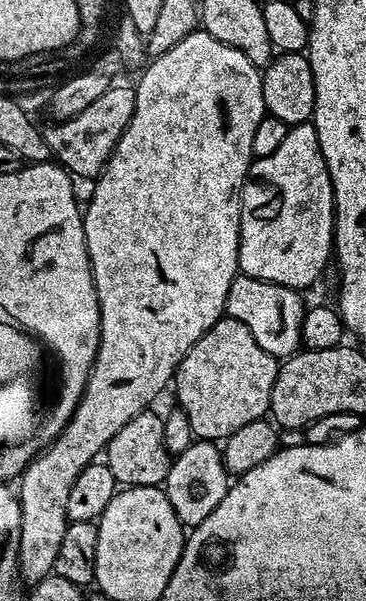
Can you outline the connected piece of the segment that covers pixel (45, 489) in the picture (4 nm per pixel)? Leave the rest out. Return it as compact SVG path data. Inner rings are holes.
M197 28L190 35L184 36L178 44L173 44L166 52L158 57L151 57L148 65L141 71L142 79L134 86L136 104L132 112L132 120L124 128L118 143L110 154L102 173L98 175L93 183L94 191L90 194L90 203L85 203L82 223L84 224L84 240L90 257L90 267L94 277L96 296L100 304L100 344L96 352L96 360L90 369L90 375L86 381L84 392L68 420L68 424L59 430L54 441L45 447L37 456L31 457L22 474L22 483L16 486L18 503L20 504L20 528L16 535L16 553L18 556L18 576L23 583L37 584L50 577L54 573L56 555L60 549L60 543L68 525L66 513L68 512L68 492L72 484L76 484L76 476L85 466L89 466L105 451L106 445L136 416L141 410L151 405L150 401L161 392L162 389L171 385L174 373L178 371L180 360L216 324L226 312L226 301L228 300L228 288L232 288L232 280L240 273L238 268L238 241L240 240L240 208L242 207L242 185L246 182L246 174L250 170L250 164L254 158L252 152L252 136L256 136L256 128L260 120L267 117L266 105L264 104L264 92L262 91L262 75L259 67L244 56L236 48L216 40L208 31Z

